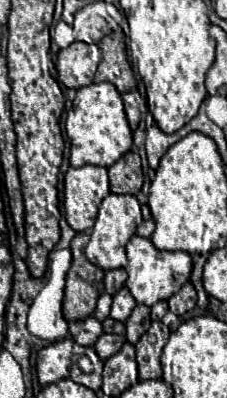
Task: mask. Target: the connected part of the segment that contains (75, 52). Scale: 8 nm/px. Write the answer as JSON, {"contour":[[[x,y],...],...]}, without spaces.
{"contour":[[[71,43],[57,55],[57,79],[69,89],[91,85],[100,60],[101,51],[97,44]]]}

